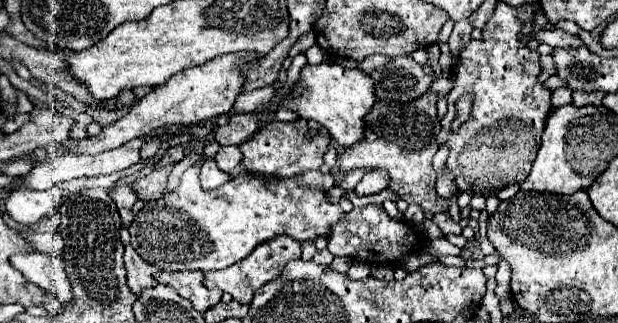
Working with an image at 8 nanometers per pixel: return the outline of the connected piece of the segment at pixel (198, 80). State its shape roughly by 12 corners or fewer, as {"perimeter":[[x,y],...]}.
{"perimeter":[[260,53],[184,69],[100,135],[60,151],[96,155],[166,125],[230,113]]}

